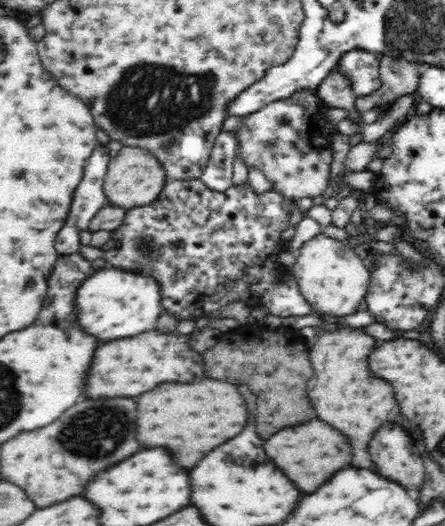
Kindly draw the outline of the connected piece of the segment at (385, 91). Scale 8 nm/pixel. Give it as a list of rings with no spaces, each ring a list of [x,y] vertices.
[[[390,55],[380,62],[380,88],[375,93],[356,100],[355,110],[365,112],[373,108],[389,106],[407,94],[414,94],[418,85],[418,72],[423,69],[419,64],[408,64],[395,60]]]

